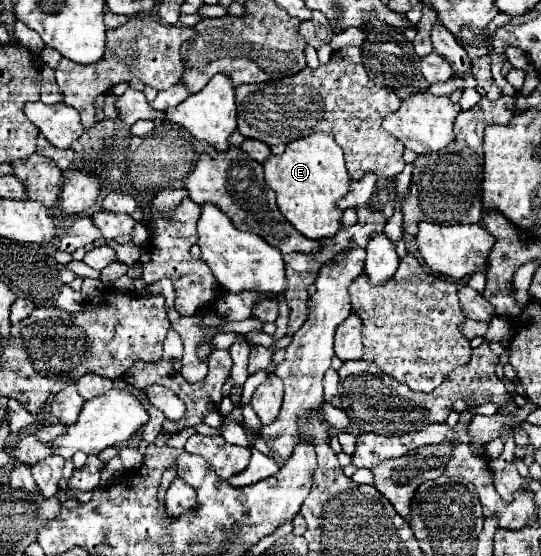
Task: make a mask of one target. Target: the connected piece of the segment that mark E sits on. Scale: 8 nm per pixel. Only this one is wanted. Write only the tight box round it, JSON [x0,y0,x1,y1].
[263,133,349,239]

